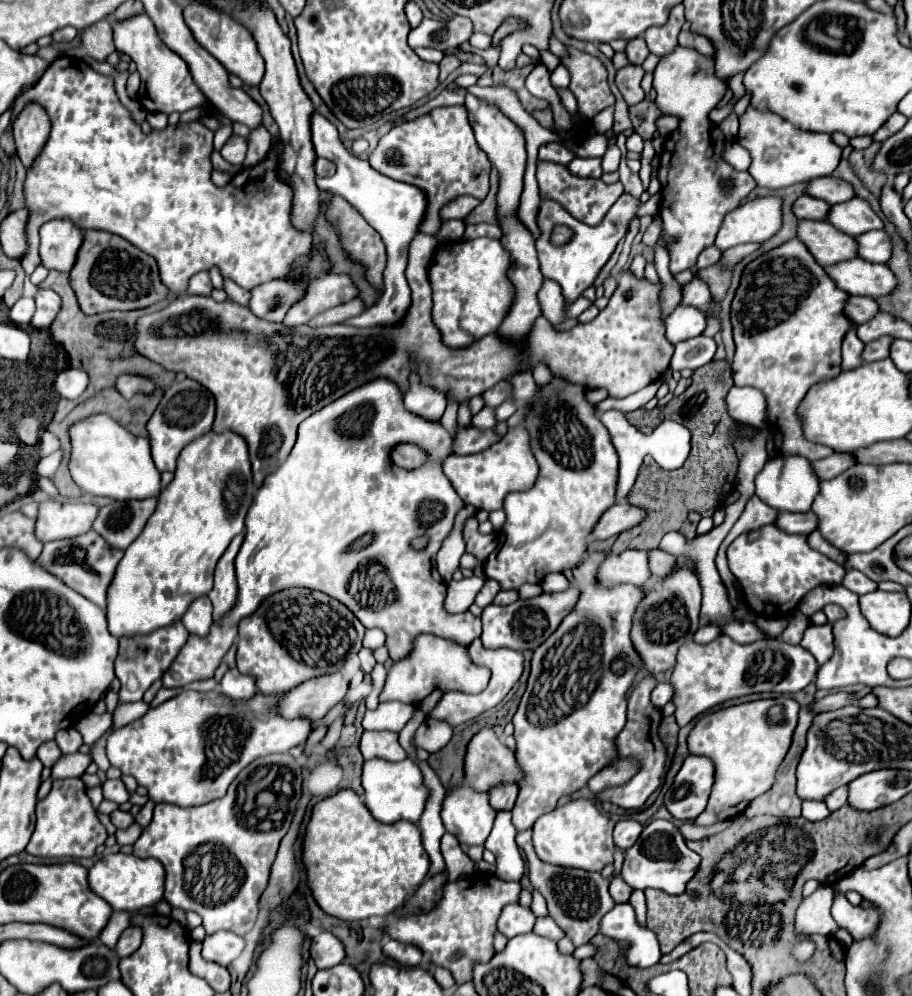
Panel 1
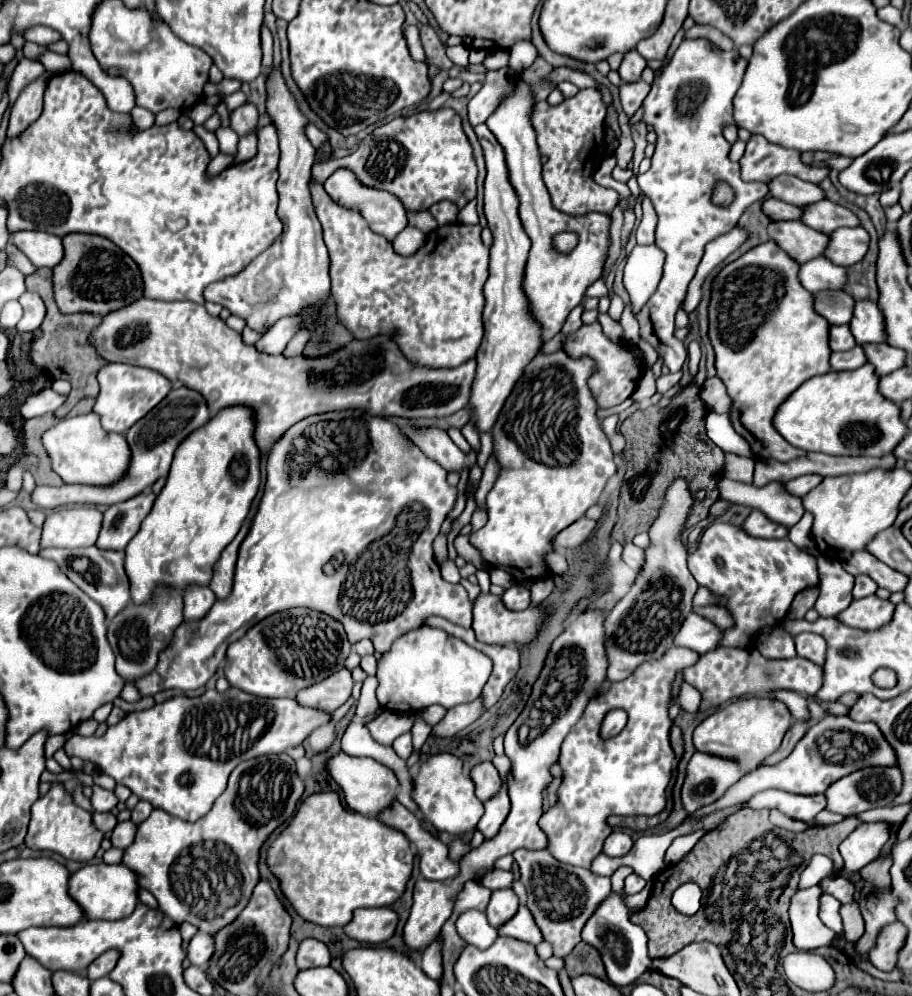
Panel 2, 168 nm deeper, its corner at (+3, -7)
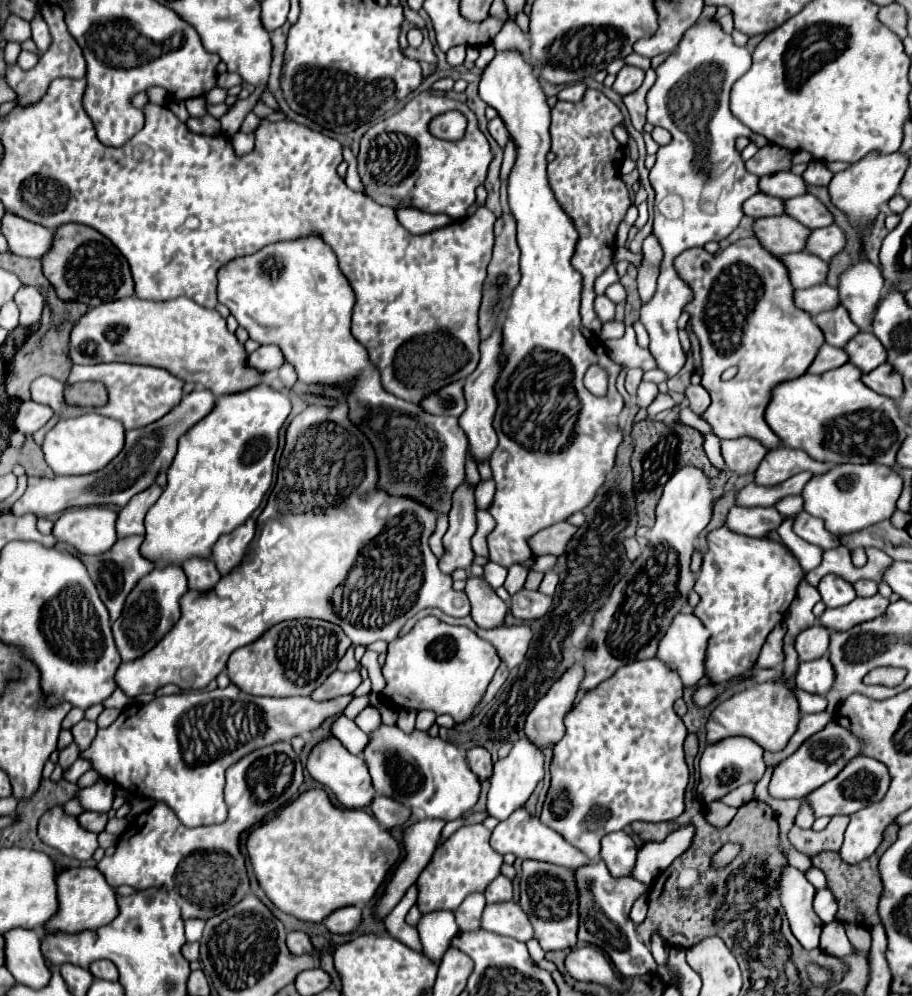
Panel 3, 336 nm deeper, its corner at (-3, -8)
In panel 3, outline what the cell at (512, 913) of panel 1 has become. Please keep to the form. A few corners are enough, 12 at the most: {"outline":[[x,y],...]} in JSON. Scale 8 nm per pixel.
{"outline":[[498,876],[484,896],[488,904],[510,902],[512,882]]}

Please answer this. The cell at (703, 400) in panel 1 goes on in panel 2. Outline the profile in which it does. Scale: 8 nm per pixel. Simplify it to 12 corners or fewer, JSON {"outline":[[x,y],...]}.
{"outline":[[690,383],[622,423],[626,465],[612,539],[648,531],[686,477],[708,517],[724,453]]}

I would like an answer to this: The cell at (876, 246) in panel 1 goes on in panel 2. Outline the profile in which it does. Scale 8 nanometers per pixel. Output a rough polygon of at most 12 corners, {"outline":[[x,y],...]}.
{"outline":[[842,227],[828,237],[824,257],[848,267],[866,255],[862,227]]}

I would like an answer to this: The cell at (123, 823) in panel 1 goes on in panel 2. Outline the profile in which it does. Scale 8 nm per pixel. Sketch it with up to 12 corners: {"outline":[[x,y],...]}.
{"outline":[[92,813],[92,823],[108,833],[118,823],[112,813]]}

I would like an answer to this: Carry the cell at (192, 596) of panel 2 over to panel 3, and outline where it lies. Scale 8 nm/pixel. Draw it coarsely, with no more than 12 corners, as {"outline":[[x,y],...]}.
{"outline":[[186,560],[188,588],[210,592],[220,580],[212,560]]}

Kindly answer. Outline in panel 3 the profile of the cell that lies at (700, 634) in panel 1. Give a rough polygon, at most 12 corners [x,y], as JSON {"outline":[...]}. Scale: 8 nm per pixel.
{"outline":[[628,664],[566,716],[540,814],[588,858],[684,812],[678,672]]}

